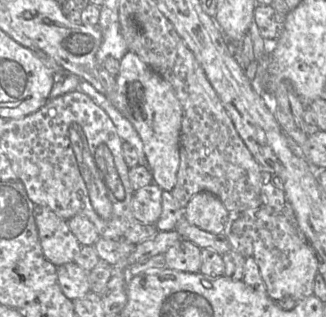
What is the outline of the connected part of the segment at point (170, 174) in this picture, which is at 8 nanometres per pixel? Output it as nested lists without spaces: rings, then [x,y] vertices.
[[[128,51],[120,60],[114,89],[105,96],[131,122],[139,134],[153,183],[162,190],[172,190],[176,184],[180,165],[183,109],[171,84],[153,71],[135,53]]]

